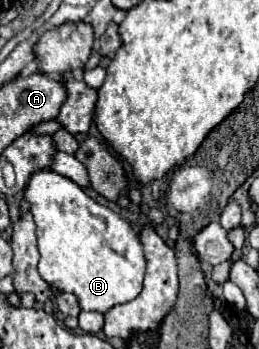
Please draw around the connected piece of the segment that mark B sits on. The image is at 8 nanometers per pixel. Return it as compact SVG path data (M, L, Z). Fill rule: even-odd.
M41 169L31 175L29 185L25 189L25 201L29 203L29 209L37 223L37 239L41 253L39 275L55 291L75 293L79 297L79 305L83 311L99 311L99 313L105 313L113 305L127 303L141 293L145 275L143 245L133 227L127 221L123 221L117 213L113 213L109 207L99 205L97 201L87 197L75 181L51 169Z

